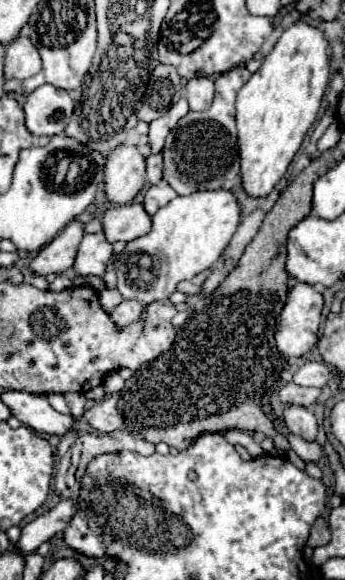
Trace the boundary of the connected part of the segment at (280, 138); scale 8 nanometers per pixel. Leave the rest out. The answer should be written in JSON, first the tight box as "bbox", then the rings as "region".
{"bbox":[237,21,329,197],"region":[[[303,21],[293,23],[291,27],[287,27],[283,31],[283,35],[279,37],[279,41],[273,47],[273,51],[265,57],[261,69],[257,73],[253,73],[251,79],[239,89],[239,93],[237,93],[237,131],[239,131],[239,157],[241,157],[241,185],[243,185],[243,189],[247,191],[249,197],[267,197],[275,189],[275,185],[285,177],[289,163],[293,161],[295,153],[299,151],[299,147],[303,143],[303,137],[307,135],[309,127],[317,119],[317,111],[321,107],[321,99],[323,99],[323,93],[325,93],[327,83],[329,83],[329,55],[327,55],[327,49],[329,49],[329,43],[323,39],[323,33],[319,29],[315,29],[315,27],[311,27],[311,25],[303,23]]]}

